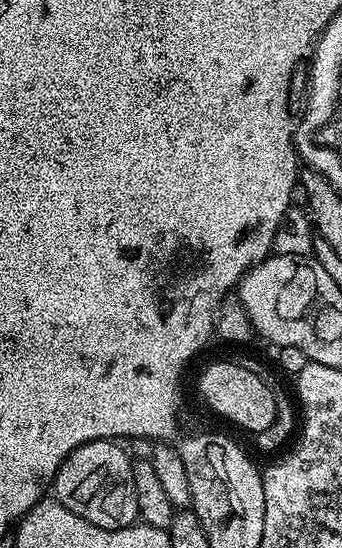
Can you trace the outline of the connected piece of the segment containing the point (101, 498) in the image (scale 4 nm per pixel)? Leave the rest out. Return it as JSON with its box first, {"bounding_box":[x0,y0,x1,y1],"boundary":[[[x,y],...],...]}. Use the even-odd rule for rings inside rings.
{"bounding_box":[54,439,138,531],"boundary":[[[95,439],[70,453],[62,461],[54,484],[55,498],[66,509],[78,513],[95,527],[107,531],[133,526],[138,519],[138,501],[134,497],[133,460],[128,459],[119,442]]]}

